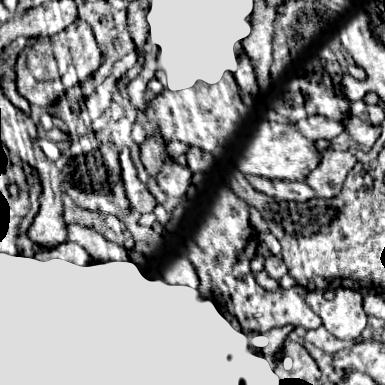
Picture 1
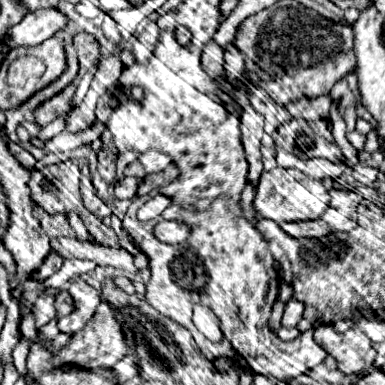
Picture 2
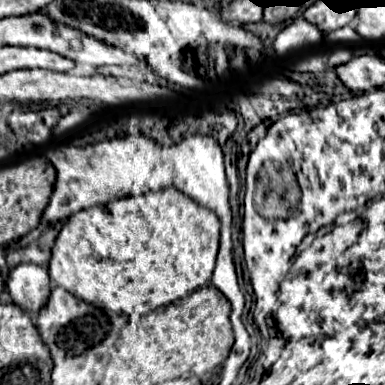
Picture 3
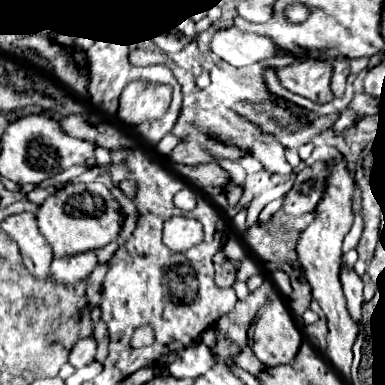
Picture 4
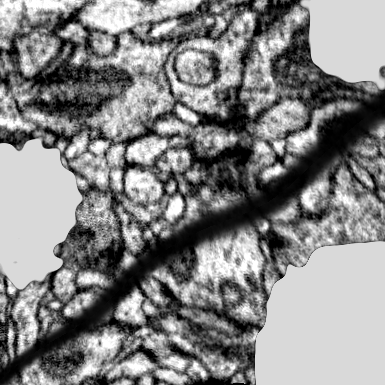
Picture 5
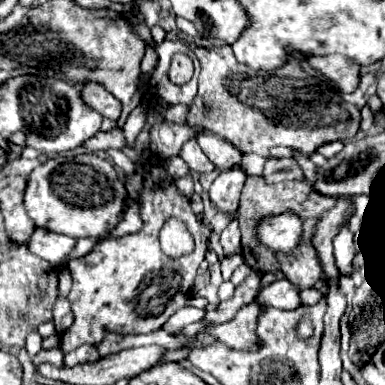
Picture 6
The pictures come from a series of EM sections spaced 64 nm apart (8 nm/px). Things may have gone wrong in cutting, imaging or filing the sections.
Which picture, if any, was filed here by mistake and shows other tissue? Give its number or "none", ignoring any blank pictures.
3

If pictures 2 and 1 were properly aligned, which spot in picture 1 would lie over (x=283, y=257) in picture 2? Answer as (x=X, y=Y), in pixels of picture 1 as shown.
(x=259, y=217)

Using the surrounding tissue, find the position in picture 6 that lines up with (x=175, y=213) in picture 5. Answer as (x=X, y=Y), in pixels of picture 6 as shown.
(x=198, y=208)

